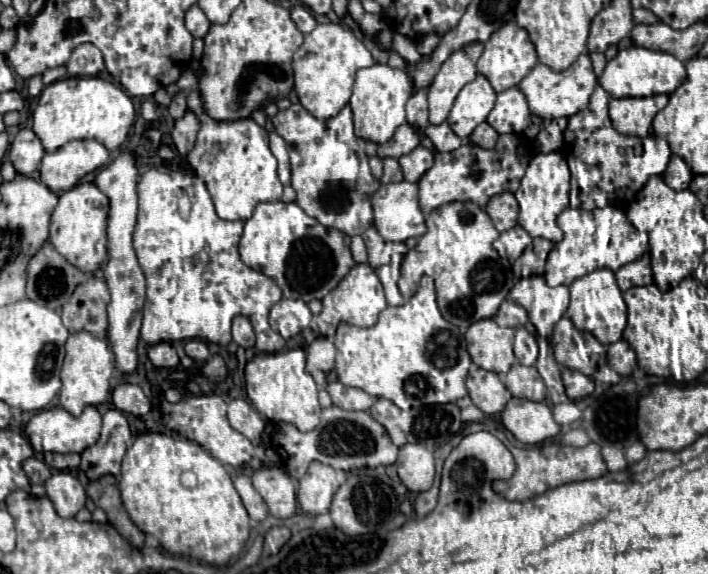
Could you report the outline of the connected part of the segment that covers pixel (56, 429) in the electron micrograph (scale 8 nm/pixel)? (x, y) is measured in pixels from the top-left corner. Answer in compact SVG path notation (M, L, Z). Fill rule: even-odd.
M87 405L79 417L73 417L63 407L51 407L41 413L35 413L25 425L25 435L37 453L81 453L97 441L101 433L101 413L97 407Z

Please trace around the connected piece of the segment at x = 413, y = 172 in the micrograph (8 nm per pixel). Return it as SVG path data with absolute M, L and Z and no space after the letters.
M419 145L411 153L403 155L399 159L399 163L401 163L401 169L403 169L405 181L417 183L421 179L421 175L433 165L433 153L429 149L425 149L423 145Z

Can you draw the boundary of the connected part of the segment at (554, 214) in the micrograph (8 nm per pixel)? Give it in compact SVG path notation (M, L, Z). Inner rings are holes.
M539 153L531 159L519 189L515 191L515 197L519 201L519 225L531 235L531 237L543 237L553 243L563 239L563 231L557 225L559 213L569 205L569 167L561 153Z

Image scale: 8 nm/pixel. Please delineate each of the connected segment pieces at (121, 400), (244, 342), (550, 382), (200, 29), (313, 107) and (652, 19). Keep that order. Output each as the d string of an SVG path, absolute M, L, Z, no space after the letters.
M131 383L117 385L113 389L111 397L113 397L113 403L115 403L117 409L121 409L125 413L133 413L133 415L145 415L153 407L151 399L145 397L141 387L139 385L131 385Z
M237 315L233 319L233 341L239 345L239 347L253 347L255 345L255 333L253 333L253 327L251 327L251 321L243 315Z
M527 323L525 327L537 337L539 357L537 357L535 367L537 367L539 375L541 375L543 381L545 381L545 387L547 387L547 393L549 393L551 401L553 401L553 403L565 403L565 401L569 401L569 399L565 397L565 387L563 387L563 381L561 381L561 369L559 369L559 365L557 365L557 361L555 361L555 357L553 357L553 351L551 351L551 347L549 347L549 341L543 339L543 337L539 337L537 329L533 327L533 323Z
M191 5L185 13L185 27L189 29L189 33L193 37L205 37L205 33L209 31L209 19L205 17L205 13L199 9L199 5Z
M341 23L317 25L305 35L303 45L293 55L294 91L301 105L317 119L335 117L351 97L355 73L361 67L371 67L375 61L361 39Z
M635 9L633 11L633 23L645 23L645 25L651 25L651 23L657 23L659 19L649 11L649 9Z

